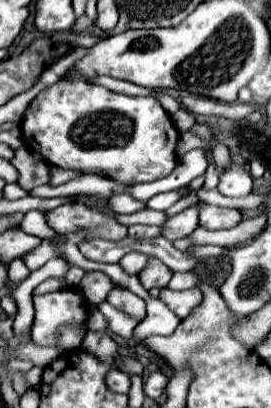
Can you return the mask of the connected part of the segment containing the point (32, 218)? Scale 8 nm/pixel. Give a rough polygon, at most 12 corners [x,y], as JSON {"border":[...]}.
{"border":[[31,210],[20,228],[27,234],[41,239],[48,237],[64,240],[46,223],[42,212]]}

